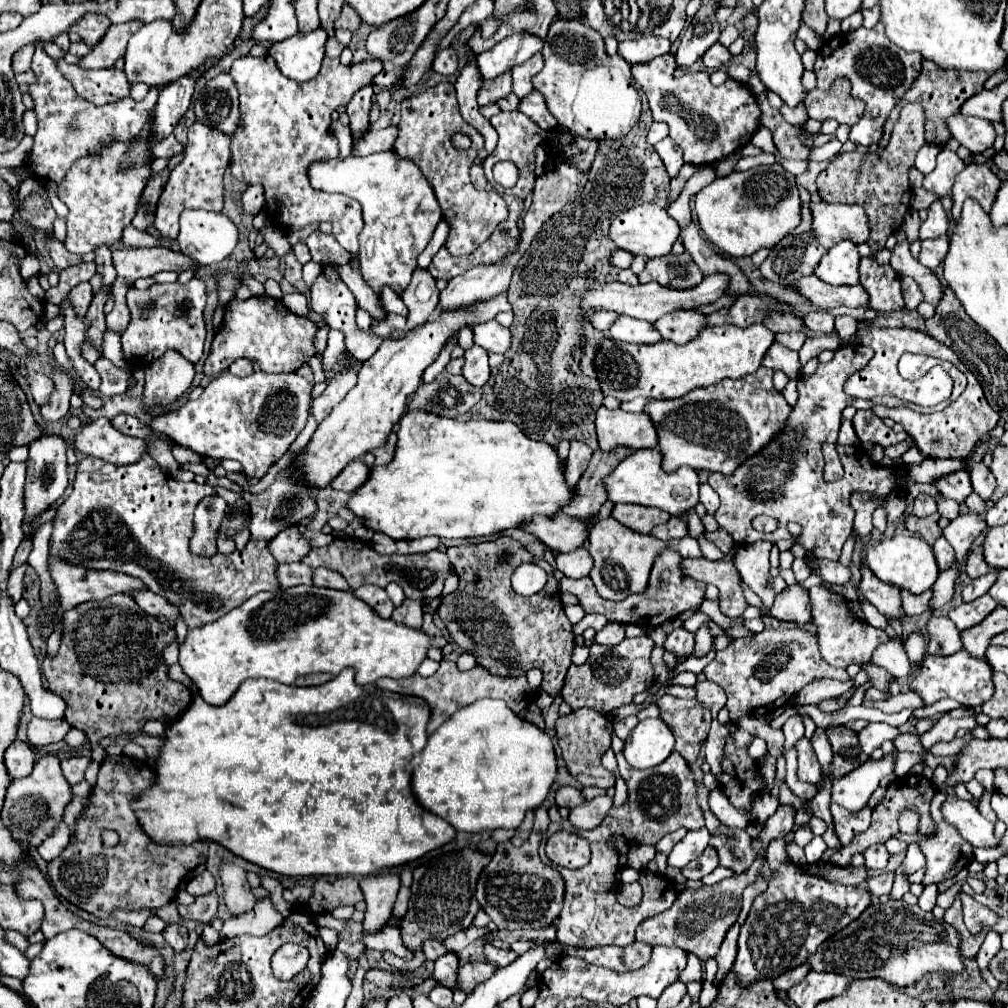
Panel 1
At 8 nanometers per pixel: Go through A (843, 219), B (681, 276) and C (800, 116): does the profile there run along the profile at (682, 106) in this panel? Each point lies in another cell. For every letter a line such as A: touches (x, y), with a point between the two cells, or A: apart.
A: apart
B: apart
C: apart

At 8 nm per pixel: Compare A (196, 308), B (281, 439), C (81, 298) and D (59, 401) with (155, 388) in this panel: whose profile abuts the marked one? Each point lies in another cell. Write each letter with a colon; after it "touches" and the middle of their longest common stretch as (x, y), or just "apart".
A: touches (175, 352)
B: touches (164, 408)
C: apart
D: apart

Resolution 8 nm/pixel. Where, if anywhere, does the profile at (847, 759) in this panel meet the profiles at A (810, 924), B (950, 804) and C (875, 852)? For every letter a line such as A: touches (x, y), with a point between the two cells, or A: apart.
A: apart
B: apart
C: apart

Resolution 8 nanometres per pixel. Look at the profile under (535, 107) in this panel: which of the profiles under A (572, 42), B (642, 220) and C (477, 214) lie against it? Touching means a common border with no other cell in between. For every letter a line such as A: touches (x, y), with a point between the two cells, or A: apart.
A: touches (547, 107)
B: apart
C: apart

